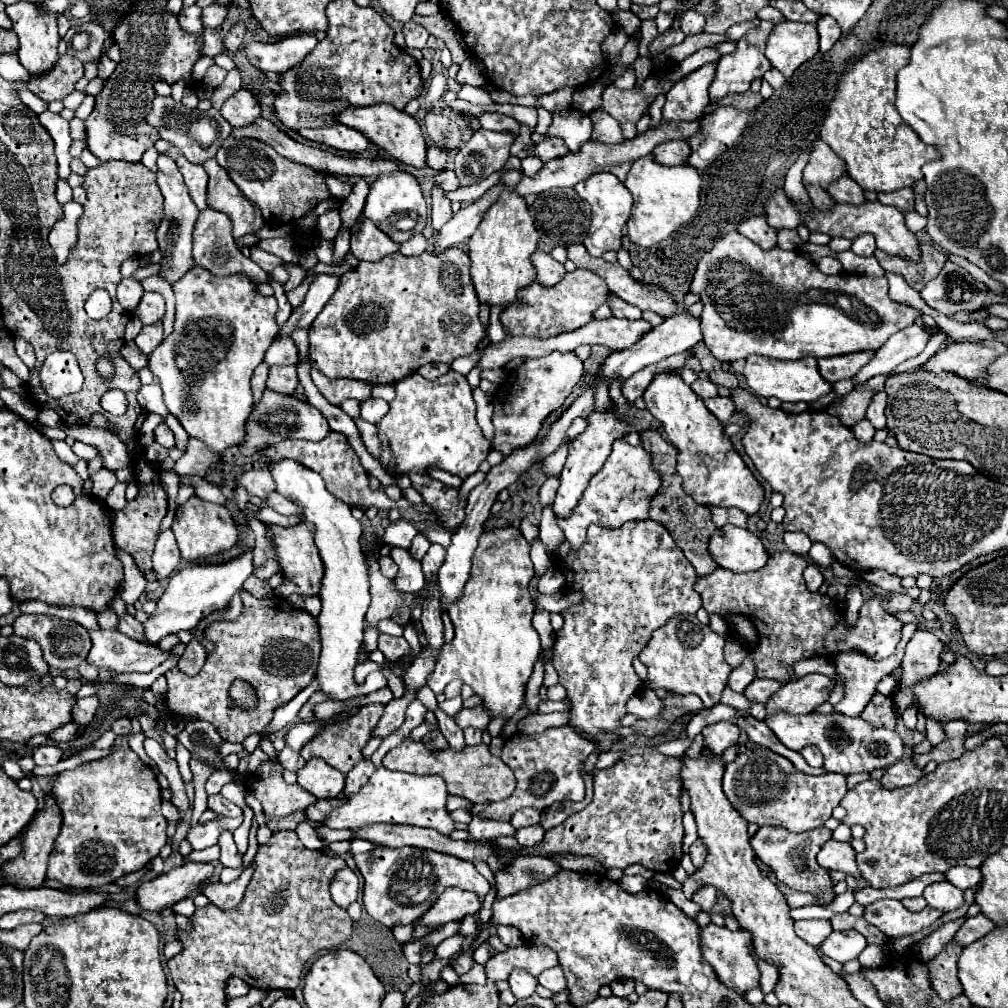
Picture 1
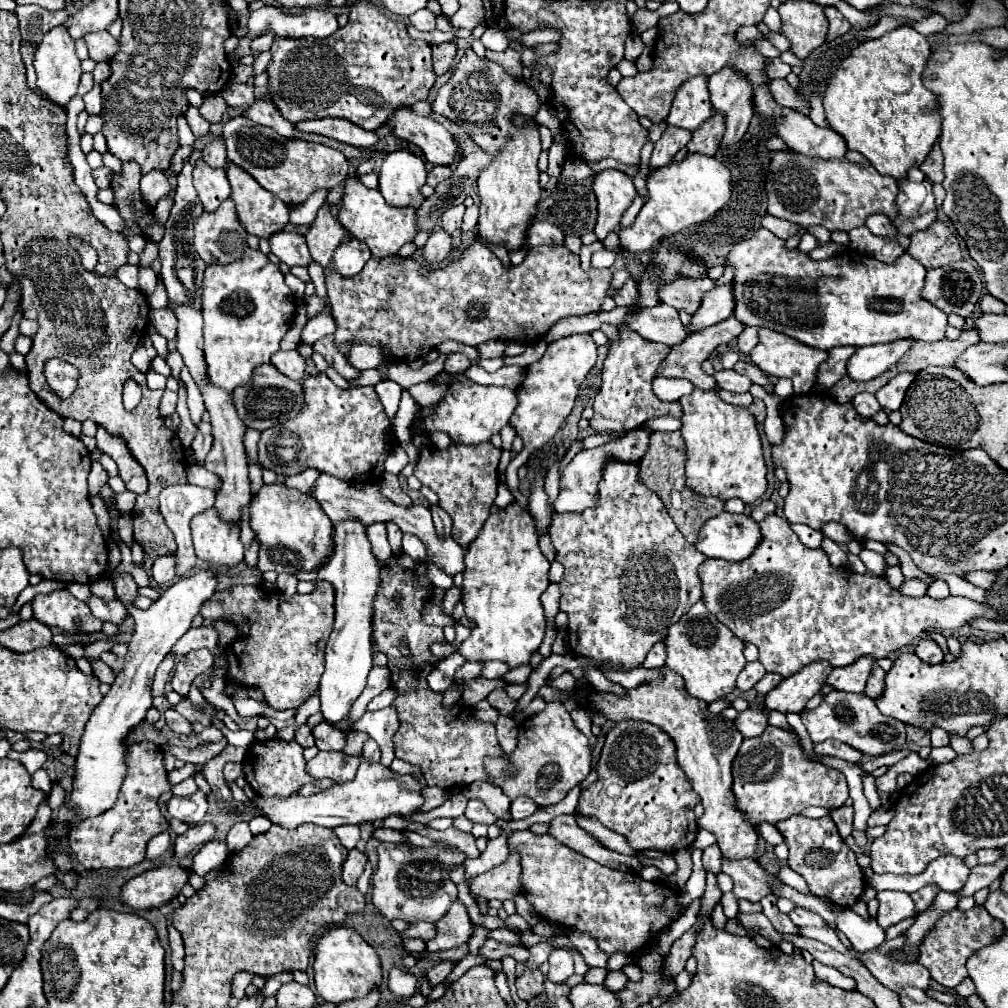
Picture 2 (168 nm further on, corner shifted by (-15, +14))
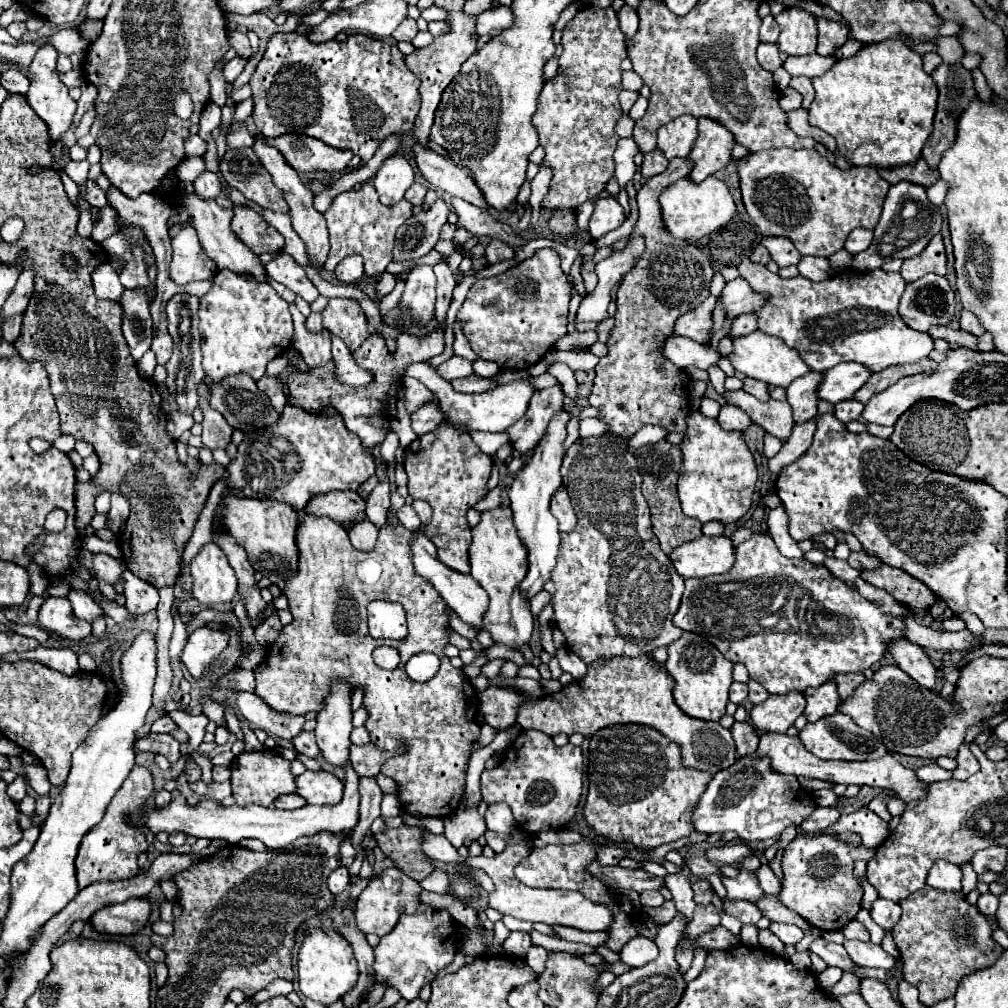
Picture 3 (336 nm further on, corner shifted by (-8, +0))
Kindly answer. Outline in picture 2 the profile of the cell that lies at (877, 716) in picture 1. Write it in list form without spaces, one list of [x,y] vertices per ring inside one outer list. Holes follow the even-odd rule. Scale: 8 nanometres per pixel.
[[[875,666],[875,674],[869,676],[865,694],[871,698],[879,698],[879,696],[883,696],[883,692],[885,692],[885,670]]]

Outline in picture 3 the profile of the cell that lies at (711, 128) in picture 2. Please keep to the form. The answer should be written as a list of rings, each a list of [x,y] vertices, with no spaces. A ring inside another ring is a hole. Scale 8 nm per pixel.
[[[686,158],[670,160],[668,168],[644,182],[636,194],[640,218],[632,230],[632,238],[642,236],[646,250],[634,268],[624,274],[616,292],[616,326],[608,340],[608,354],[596,366],[590,406],[600,410],[600,420],[610,426],[612,434],[632,438],[642,426],[656,424],[668,432],[686,432],[686,416],[690,412],[690,376],[676,368],[662,354],[664,340],[674,336],[674,322],[710,296],[714,276],[712,264],[698,246],[672,236],[662,220],[660,194],[690,170]]]

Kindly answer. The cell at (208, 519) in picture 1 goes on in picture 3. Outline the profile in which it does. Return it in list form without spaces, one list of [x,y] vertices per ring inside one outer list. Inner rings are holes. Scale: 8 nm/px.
[[[206,544],[192,560],[194,598],[206,606],[230,602],[236,594],[236,576],[226,554],[214,544]]]

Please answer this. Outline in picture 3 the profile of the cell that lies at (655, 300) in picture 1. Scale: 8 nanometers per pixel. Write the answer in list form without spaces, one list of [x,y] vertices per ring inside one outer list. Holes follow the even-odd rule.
[[[708,296],[700,306],[690,310],[688,314],[680,316],[674,326],[676,334],[688,336],[698,344],[708,344],[712,338],[712,328],[714,328],[714,322],[712,322],[714,302],[716,302],[716,298]]]

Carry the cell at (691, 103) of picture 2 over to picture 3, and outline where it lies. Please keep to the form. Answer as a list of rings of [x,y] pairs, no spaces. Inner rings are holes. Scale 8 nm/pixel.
[[[680,116],[658,130],[658,148],[668,160],[686,158],[696,138],[698,120],[692,116]]]

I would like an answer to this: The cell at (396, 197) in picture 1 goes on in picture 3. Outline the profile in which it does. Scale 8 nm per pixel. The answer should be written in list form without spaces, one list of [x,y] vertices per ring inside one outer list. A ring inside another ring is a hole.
[[[398,154],[388,158],[380,166],[380,170],[372,180],[376,192],[380,194],[380,202],[386,206],[392,206],[398,200],[402,200],[404,192],[412,186],[412,182],[414,182],[412,166],[404,156],[398,156]]]

